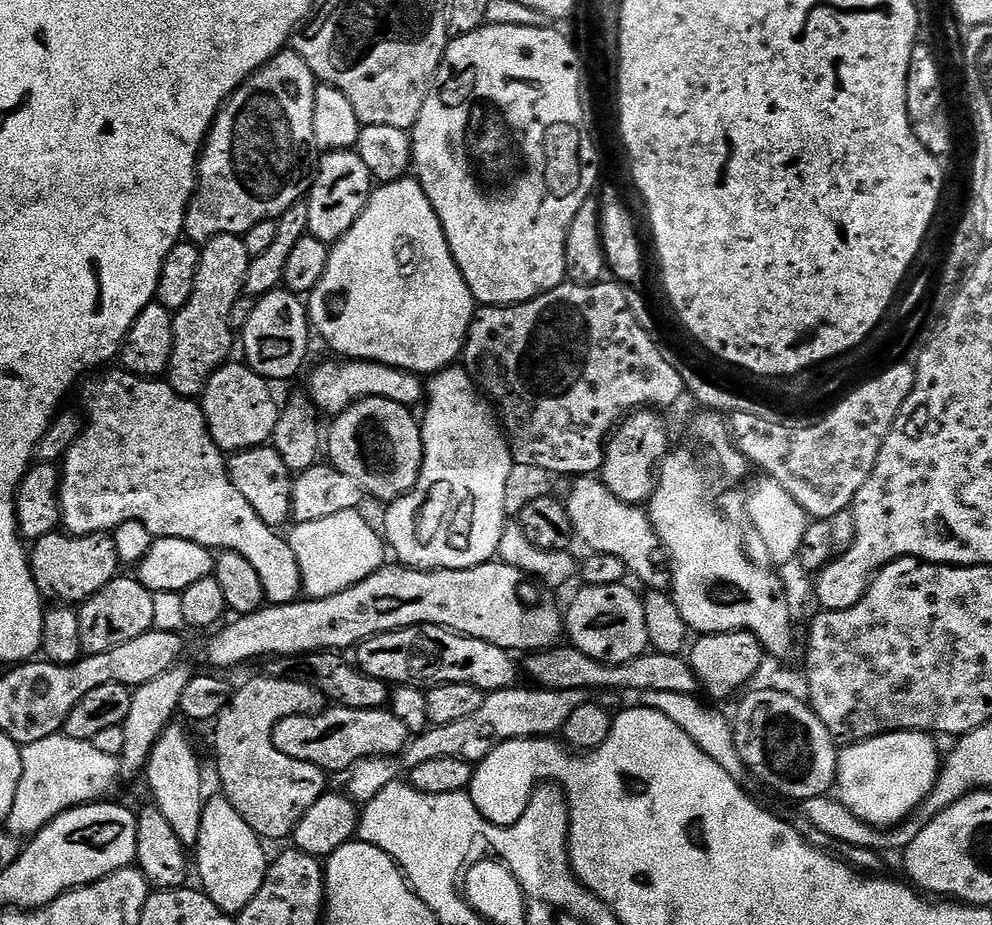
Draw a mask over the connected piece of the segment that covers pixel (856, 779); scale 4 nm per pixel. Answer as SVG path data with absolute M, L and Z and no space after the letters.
M887 732L857 744L849 744L839 749L836 757L835 791L841 804L862 822L887 830L907 820L920 804L934 790L936 779L942 775L942 752L936 749L936 744L927 732Z

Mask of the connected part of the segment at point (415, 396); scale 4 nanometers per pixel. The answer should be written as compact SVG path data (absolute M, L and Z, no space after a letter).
M344 358L336 363L340 364L318 365L313 370L312 377L308 380L308 389L306 389L311 403L321 413L329 412L329 417L339 416L361 396L390 398L392 402L416 406L419 400L421 403L422 397L425 395L425 385L417 373L404 372L401 368L391 368L385 364L376 364L372 360L349 360Z

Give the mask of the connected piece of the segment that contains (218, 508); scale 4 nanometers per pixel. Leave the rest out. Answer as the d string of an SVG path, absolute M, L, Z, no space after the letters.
M117 370L108 372L96 384L96 389L88 396L88 412L90 419L85 423L80 436L72 443L68 453L64 455L62 467L60 468L60 522L63 531L73 536L85 536L95 532L111 533L113 528L122 526L122 522L142 522L146 530L150 530L153 538L165 536L166 538L182 538L186 542L194 542L203 548L211 548L220 552L237 552L258 570L258 578L262 582L264 599L268 604L289 604L301 599L302 589L300 571L297 568L297 559L287 539L275 528L271 528L258 514L254 514L254 506L238 494L238 486L228 476L228 466L225 453L221 452L220 447L215 444L208 434L208 423L204 417L204 409L195 399L187 396L179 396L171 386L160 378L145 378L135 376L132 372Z

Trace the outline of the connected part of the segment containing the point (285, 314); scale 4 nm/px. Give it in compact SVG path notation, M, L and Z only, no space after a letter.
M287 290L267 292L265 296L259 297L254 306L254 314L250 314L250 322L242 330L244 336L244 356L249 368L269 382L276 380L288 380L300 372L304 359L308 356L308 332L310 336L310 325L308 322L308 309L305 301L297 293Z

